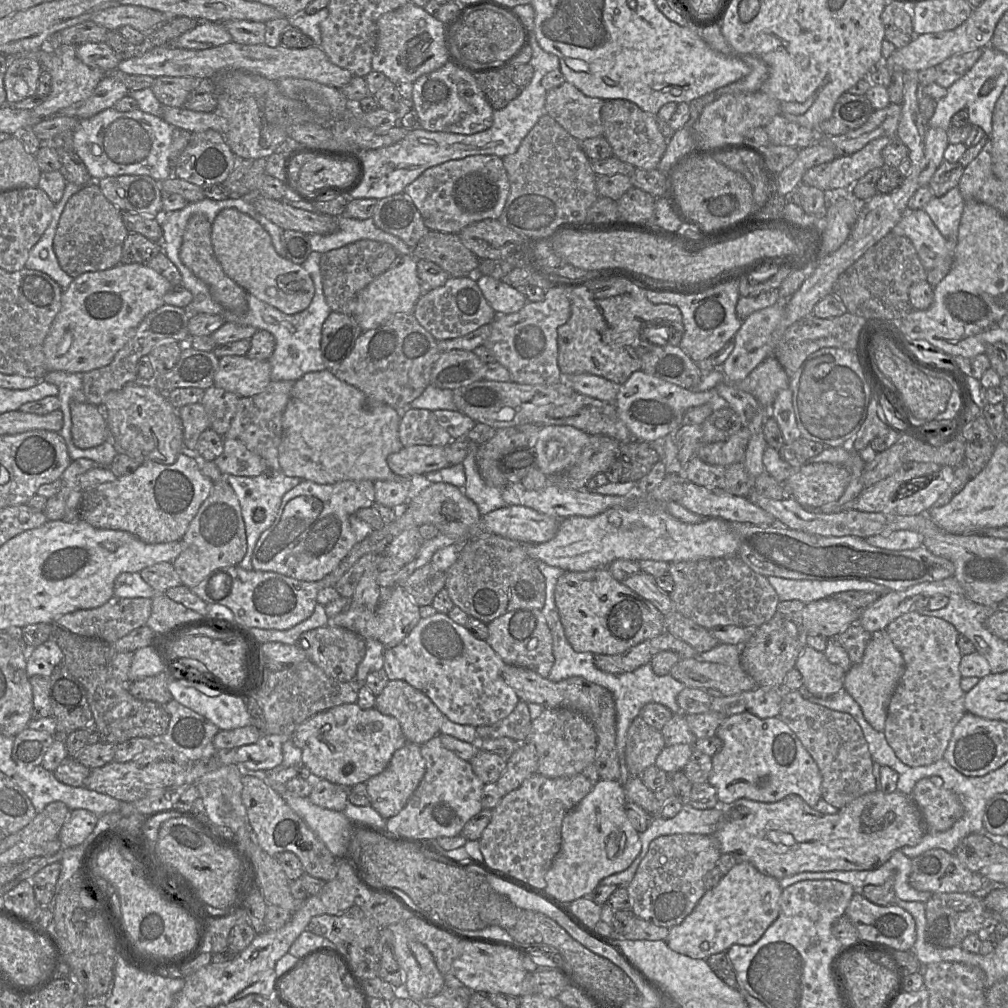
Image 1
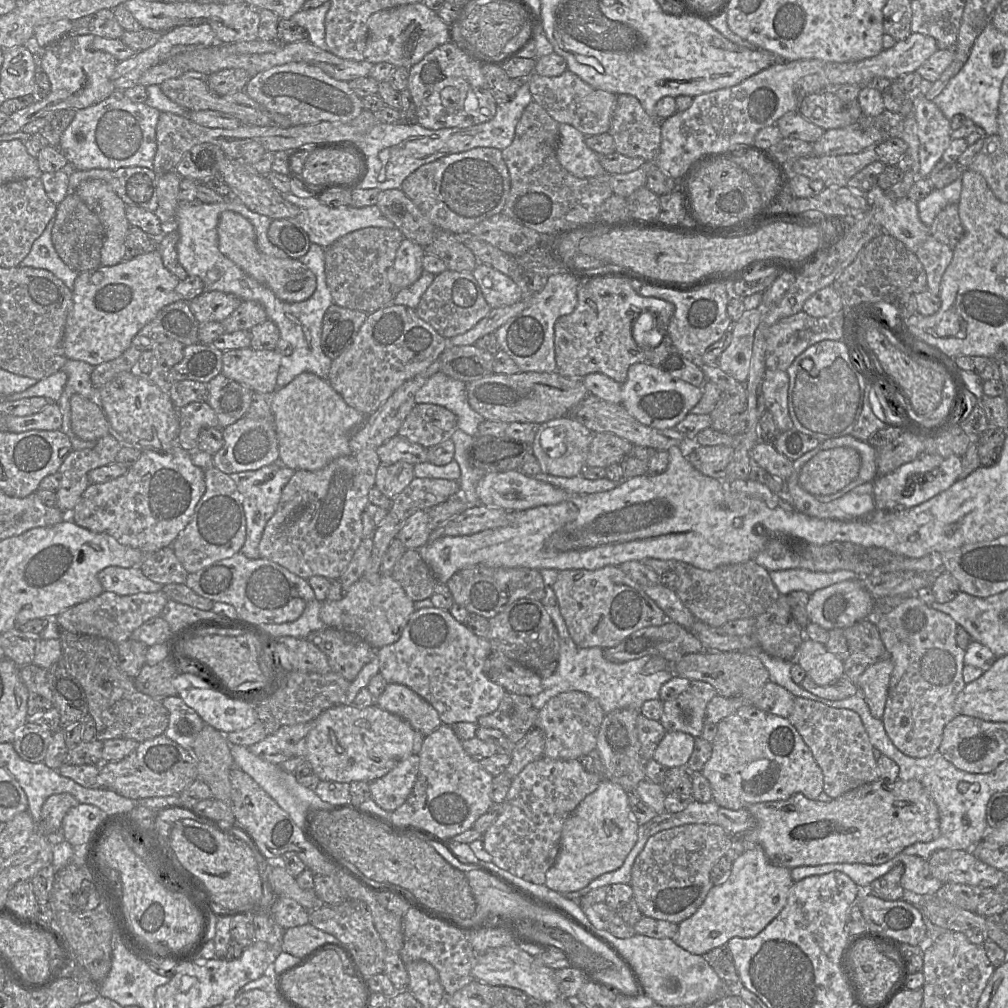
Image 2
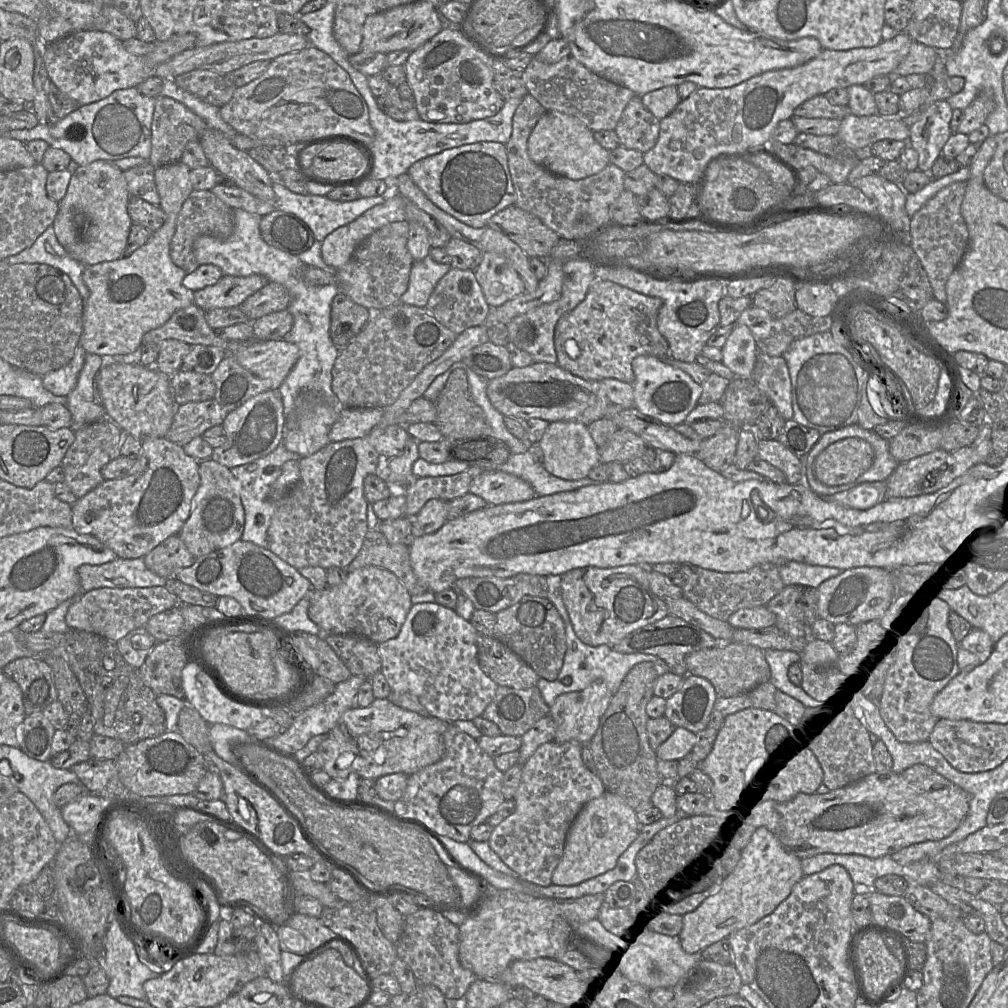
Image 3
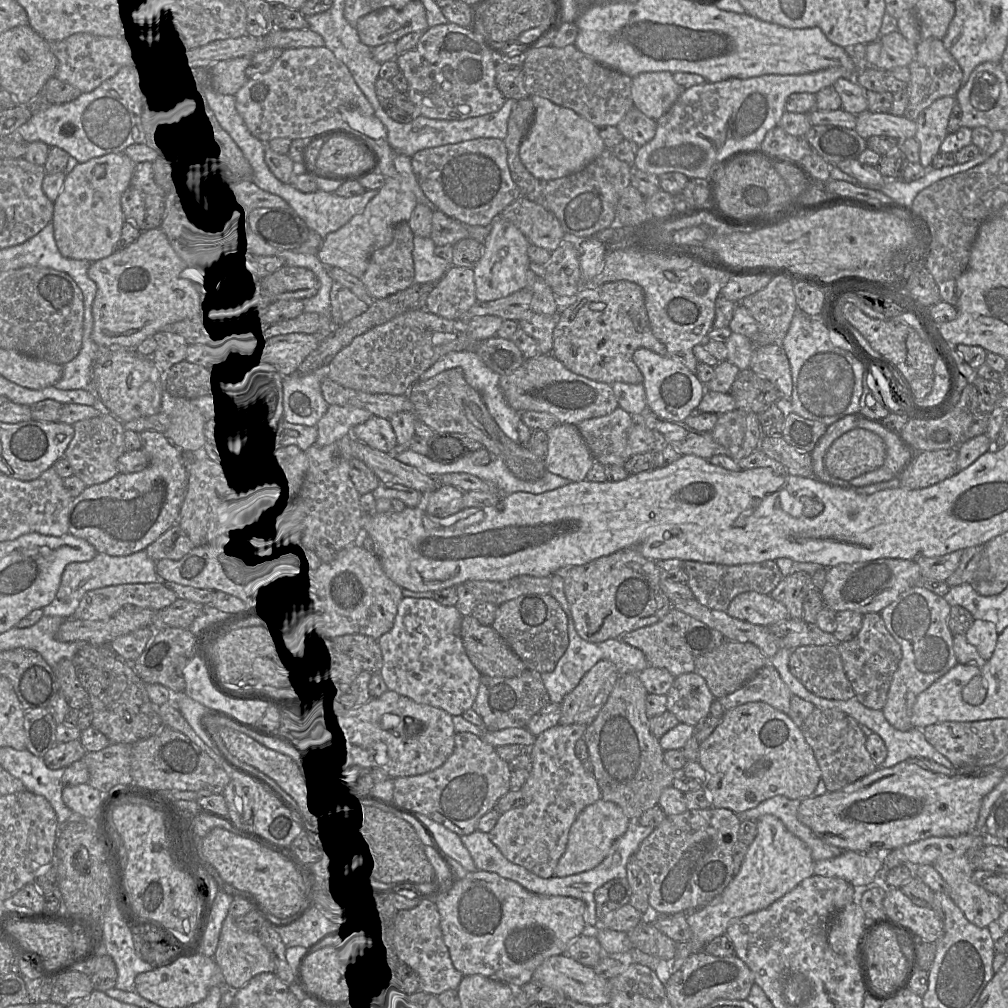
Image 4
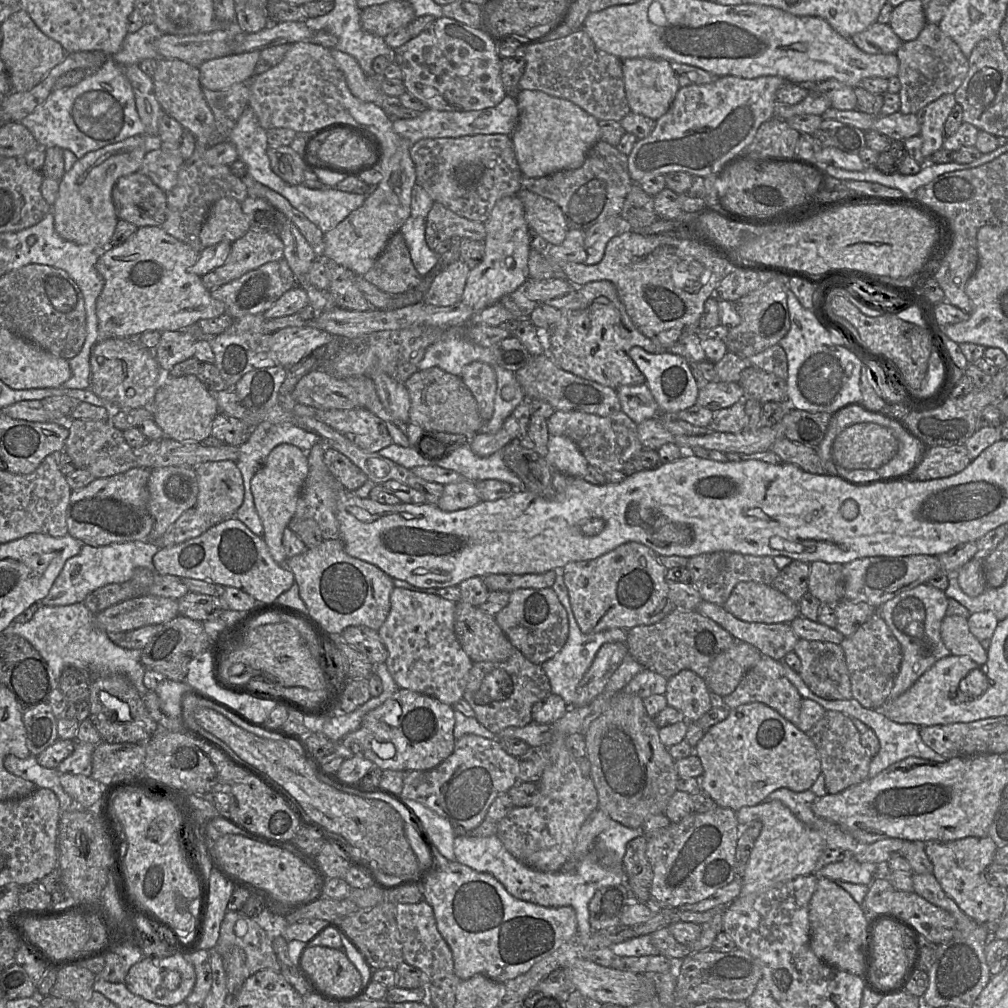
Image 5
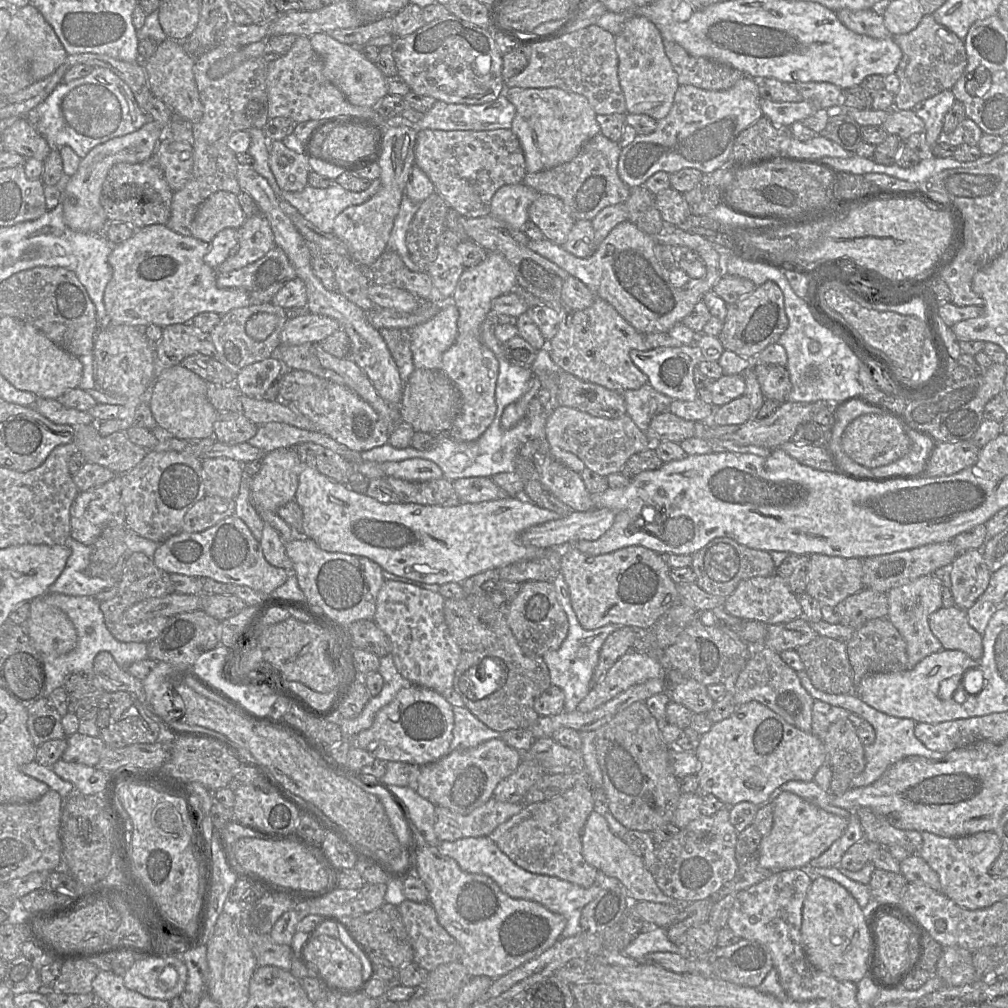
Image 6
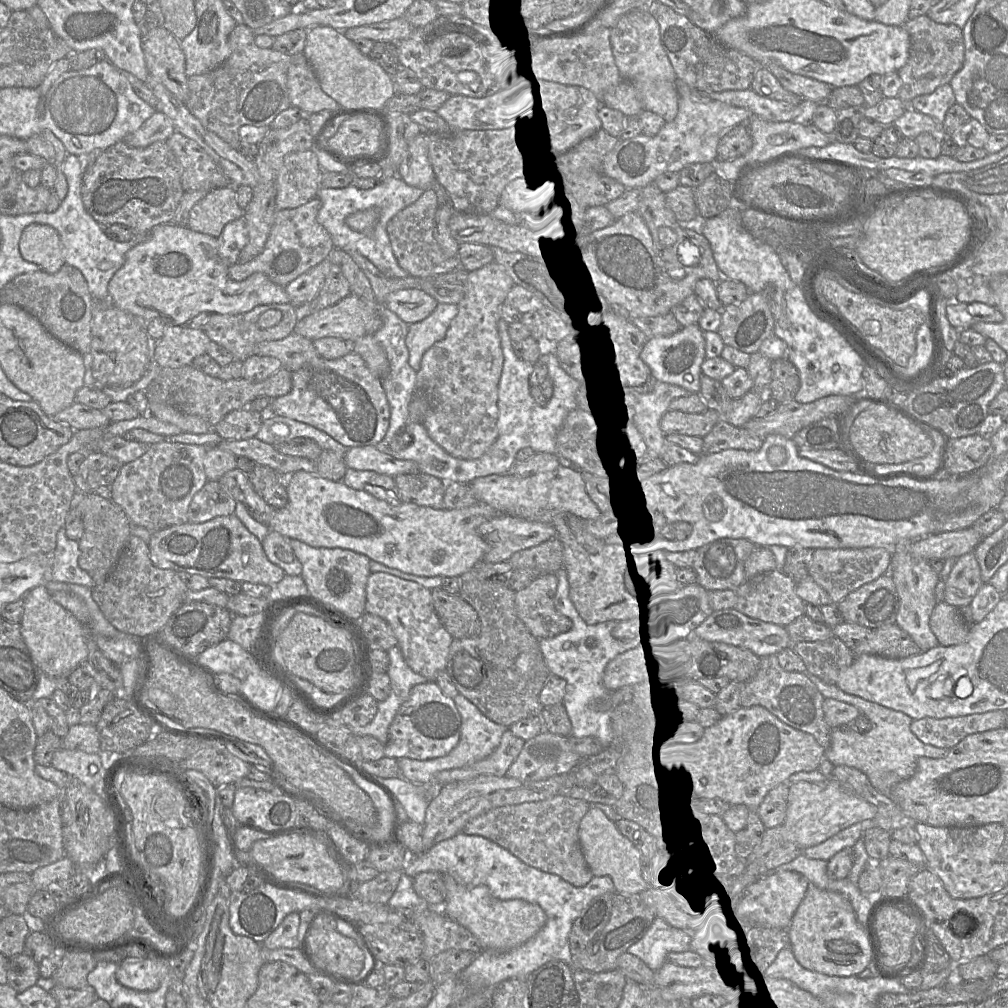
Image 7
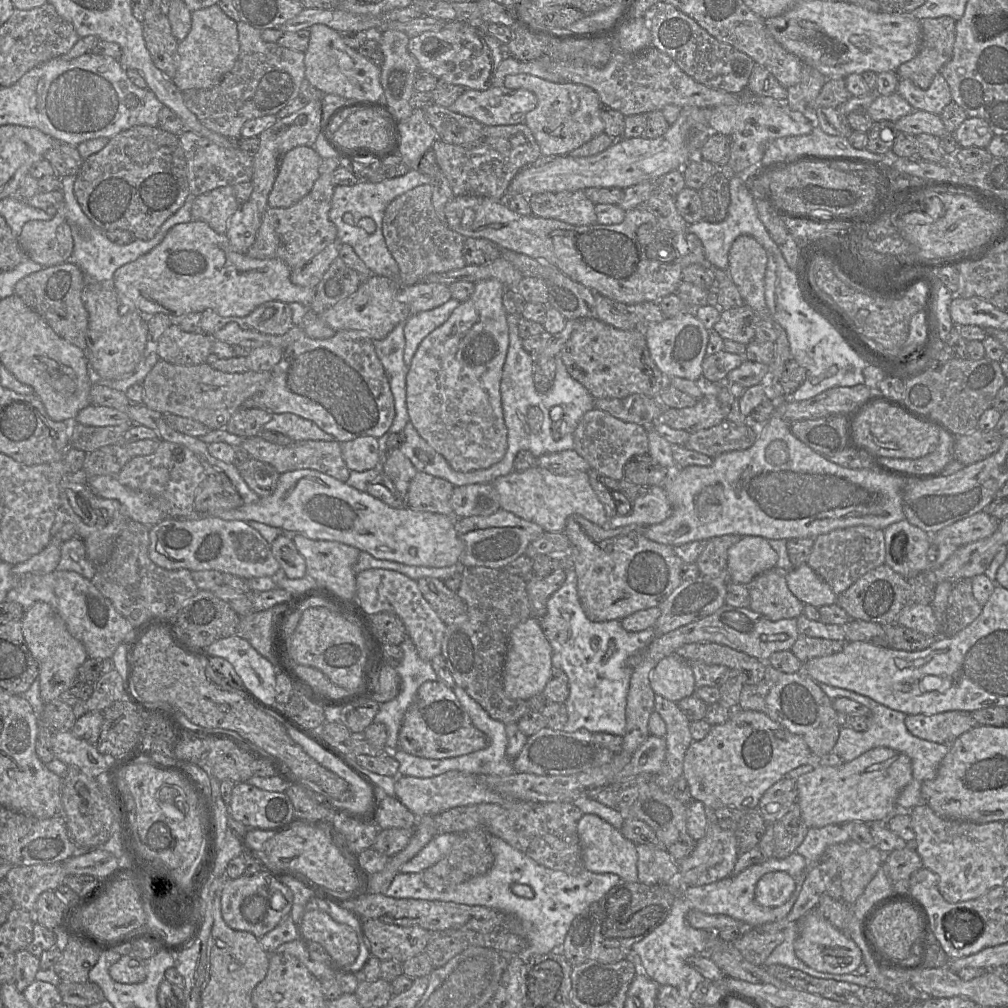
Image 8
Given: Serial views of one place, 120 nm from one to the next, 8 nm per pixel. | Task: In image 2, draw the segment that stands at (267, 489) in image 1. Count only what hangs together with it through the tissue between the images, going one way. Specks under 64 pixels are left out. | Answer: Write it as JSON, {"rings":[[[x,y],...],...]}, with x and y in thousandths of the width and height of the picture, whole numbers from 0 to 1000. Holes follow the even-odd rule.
{"rings":[[[276,454],[271,460],[256,466],[228,470],[239,491],[239,499],[243,510],[244,534],[238,548],[245,554],[258,554],[256,542],[261,526],[275,505],[282,482],[287,478],[292,469],[292,465],[283,463]]]}

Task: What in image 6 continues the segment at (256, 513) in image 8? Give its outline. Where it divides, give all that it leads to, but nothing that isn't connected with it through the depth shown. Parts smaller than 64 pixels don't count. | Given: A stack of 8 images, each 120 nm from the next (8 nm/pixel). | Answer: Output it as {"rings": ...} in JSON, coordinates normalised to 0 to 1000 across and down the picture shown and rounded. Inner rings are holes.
{"rings":[[[300,462],[292,496],[301,507],[300,531],[297,532],[310,535],[319,546],[361,552],[394,571],[435,580],[459,578],[463,573],[482,565],[537,554],[543,546],[519,540],[516,532],[529,522],[556,514],[553,509],[537,504],[518,492],[455,499],[447,503],[378,499],[363,490],[349,487],[344,481],[325,474],[308,462]]]}

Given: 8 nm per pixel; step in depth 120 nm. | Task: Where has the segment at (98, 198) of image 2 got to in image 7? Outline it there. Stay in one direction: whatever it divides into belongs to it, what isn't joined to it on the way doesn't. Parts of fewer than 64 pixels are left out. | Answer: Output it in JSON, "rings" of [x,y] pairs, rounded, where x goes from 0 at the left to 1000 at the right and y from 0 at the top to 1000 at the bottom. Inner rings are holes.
{"rings":[[[155,110],[133,132],[126,134],[121,140],[133,147],[146,146],[156,140],[165,140],[174,127],[171,120],[160,110]]]}

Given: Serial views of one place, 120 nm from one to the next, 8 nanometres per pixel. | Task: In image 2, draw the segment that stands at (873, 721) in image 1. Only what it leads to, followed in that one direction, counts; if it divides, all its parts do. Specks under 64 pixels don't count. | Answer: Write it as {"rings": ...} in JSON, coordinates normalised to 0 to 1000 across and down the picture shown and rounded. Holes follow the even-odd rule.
{"rings":[[[879,652],[862,661],[850,677],[851,688],[857,691],[865,710],[870,713],[875,714],[886,663],[885,656]]]}

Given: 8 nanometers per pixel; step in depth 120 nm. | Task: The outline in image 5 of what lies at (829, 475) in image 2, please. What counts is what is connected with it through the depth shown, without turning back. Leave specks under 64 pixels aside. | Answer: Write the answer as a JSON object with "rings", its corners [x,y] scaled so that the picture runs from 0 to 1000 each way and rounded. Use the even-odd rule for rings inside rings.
{"rings":[[[865,419],[838,425],[825,440],[828,461],[841,466],[869,466],[891,448],[892,438],[880,424]]]}

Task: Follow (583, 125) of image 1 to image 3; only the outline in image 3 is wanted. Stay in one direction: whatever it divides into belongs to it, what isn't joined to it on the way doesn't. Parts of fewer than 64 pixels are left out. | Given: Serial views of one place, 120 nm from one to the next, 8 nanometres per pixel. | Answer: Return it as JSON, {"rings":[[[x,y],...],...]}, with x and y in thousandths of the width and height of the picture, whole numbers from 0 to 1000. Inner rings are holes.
{"rings":[[[566,55],[547,63],[529,57],[519,72],[524,92],[543,110],[571,116],[588,131],[610,129],[620,106],[630,95],[624,87],[592,74]]]}

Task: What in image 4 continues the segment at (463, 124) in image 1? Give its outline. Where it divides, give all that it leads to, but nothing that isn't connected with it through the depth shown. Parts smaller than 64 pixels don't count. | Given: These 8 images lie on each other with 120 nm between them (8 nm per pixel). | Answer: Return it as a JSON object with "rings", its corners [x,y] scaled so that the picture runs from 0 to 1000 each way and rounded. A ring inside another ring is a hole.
{"rings":[[[446,22],[426,27],[414,44],[395,55],[392,61],[404,79],[404,93],[416,114],[427,118],[459,119],[493,111],[501,102],[502,97],[492,84],[492,57],[463,27]]]}

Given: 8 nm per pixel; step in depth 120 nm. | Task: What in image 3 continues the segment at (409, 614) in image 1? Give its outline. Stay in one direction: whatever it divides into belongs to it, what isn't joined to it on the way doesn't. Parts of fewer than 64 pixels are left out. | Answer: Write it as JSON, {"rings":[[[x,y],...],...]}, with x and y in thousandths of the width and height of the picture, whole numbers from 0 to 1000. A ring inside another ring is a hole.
{"rings":[[[362,562],[345,567],[336,580],[324,581],[319,585],[310,584],[305,591],[308,595],[306,611],[317,622],[319,629],[356,630],[373,639],[390,634],[396,629],[409,601],[408,590],[396,574],[386,565],[375,562]]]}

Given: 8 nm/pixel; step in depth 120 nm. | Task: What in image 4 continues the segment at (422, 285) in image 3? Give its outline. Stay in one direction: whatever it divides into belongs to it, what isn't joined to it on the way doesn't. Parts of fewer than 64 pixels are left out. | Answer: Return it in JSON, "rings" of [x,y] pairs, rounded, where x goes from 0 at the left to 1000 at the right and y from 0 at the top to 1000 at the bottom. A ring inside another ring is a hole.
{"rings":[[[411,233],[410,243],[411,281],[434,281],[447,262],[432,252],[433,244],[427,235]]]}

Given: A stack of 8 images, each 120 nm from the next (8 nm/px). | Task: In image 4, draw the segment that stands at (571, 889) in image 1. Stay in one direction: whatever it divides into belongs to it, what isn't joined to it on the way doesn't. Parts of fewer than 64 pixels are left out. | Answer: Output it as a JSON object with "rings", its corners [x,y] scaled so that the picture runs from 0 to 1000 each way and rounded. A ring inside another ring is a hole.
{"rings":[[[597,792],[579,802],[565,820],[563,839],[550,862],[550,869],[562,870],[590,861],[603,848],[610,833],[622,824],[624,817],[625,813],[613,799]]]}

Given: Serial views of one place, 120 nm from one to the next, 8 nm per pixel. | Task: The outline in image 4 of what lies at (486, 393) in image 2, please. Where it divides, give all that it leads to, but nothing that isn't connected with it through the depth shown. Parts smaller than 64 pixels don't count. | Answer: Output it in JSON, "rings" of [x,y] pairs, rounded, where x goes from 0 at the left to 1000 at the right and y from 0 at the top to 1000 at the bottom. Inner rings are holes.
{"rings":[[[535,351],[530,355],[521,356],[518,362],[504,372],[497,373],[496,385],[506,404],[518,410],[521,408],[543,409],[549,412],[554,421],[569,421],[601,413],[613,405],[614,401],[605,381],[586,377],[563,367],[548,351]]]}

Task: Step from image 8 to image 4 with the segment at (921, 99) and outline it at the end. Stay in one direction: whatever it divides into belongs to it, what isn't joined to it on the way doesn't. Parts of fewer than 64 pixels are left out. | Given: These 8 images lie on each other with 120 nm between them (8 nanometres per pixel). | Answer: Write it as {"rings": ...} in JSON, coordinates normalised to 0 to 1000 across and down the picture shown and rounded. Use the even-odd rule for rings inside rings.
{"rings":[[[938,95],[928,99],[917,108],[909,121],[908,137],[913,143],[913,162],[924,166],[926,156],[933,151],[933,145],[940,134],[939,124],[948,96]]]}

